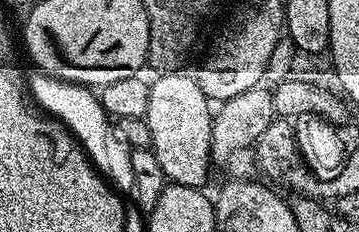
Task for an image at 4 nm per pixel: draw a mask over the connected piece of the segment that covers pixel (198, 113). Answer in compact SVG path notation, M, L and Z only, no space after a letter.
M186 70L163 72L153 78L144 117L152 134L149 149L156 154L156 162L160 162L160 170L164 170L169 183L202 188L212 169L212 101Z

